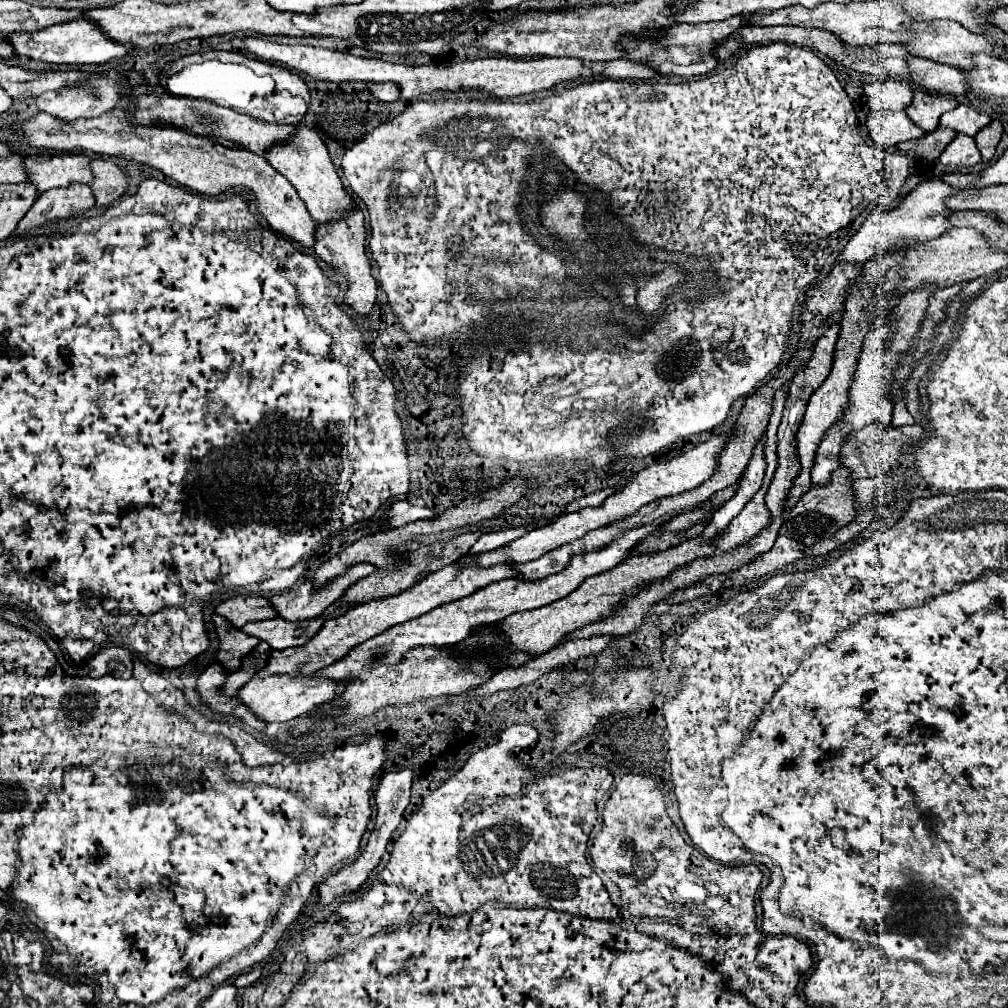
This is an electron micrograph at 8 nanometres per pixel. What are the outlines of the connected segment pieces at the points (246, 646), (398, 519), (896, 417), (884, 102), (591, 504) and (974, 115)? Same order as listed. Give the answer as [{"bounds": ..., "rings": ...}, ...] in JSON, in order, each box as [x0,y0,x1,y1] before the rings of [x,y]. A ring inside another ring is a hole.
[{"bounds":[213,614,259,672],"rings":[[[215,614],[213,616],[213,624],[215,624],[215,632],[219,634],[221,646],[217,652],[217,662],[223,662],[225,668],[229,668],[231,672],[241,668],[241,660],[251,654],[253,648],[257,648],[259,640],[255,636],[245,634],[241,628],[235,628],[229,624],[227,618]]]},{"bounds":[387,500,435,528],"rings":[[[397,500],[397,502],[393,502],[391,512],[387,512],[387,516],[389,516],[389,526],[397,528],[397,526],[405,526],[409,522],[421,520],[421,518],[431,518],[431,516],[435,516],[435,510],[427,508],[427,506],[411,504],[409,500]]]},{"bounds":[893,392,913,426],"rings":[[[897,392],[897,400],[893,400],[893,424],[895,426],[905,426],[905,424],[913,424],[913,416],[907,412],[905,408],[905,400],[901,398],[903,394]]]},{"bounds":[865,80,913,111],"rings":[[[881,80],[865,84],[867,106],[872,111],[905,110],[913,100],[913,90],[901,80]]]},{"bounds":[561,488,613,514],"rings":[[[605,488],[605,490],[593,492],[593,494],[581,496],[581,498],[573,500],[573,502],[569,502],[567,508],[565,508],[561,514],[569,514],[569,512],[579,512],[579,510],[583,510],[583,508],[595,508],[595,506],[601,506],[603,500],[605,500],[607,496],[611,496],[611,492],[613,492],[613,490],[607,490],[607,488]]]},{"bounds":[939,104,991,136],"rings":[[[959,104],[955,110],[945,112],[941,116],[939,124],[943,128],[951,128],[955,132],[961,132],[961,134],[967,134],[967,136],[975,136],[989,122],[991,122],[991,118],[987,114],[979,114],[973,108],[965,106],[965,104]]]}]

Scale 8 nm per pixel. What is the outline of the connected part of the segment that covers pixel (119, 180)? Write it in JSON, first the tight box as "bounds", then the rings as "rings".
{"bounds":[91,158,129,206],"rings":[[[95,158],[91,162],[91,166],[93,166],[93,172],[95,172],[95,180],[93,180],[91,188],[95,188],[97,206],[111,204],[113,200],[121,198],[123,192],[129,188],[125,170],[121,166],[117,166],[115,162]]]}

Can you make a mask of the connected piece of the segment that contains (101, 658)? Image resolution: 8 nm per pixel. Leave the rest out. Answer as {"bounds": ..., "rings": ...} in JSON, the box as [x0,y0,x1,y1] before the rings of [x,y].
{"bounds":[81,646,133,678],"rings":[[[105,646],[97,654],[89,656],[81,666],[81,674],[93,678],[99,678],[107,672],[113,672],[119,678],[131,678],[133,676],[131,652],[123,646]]]}

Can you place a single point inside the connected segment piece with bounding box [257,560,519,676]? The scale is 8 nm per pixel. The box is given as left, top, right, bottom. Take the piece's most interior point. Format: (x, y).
(337, 637)

